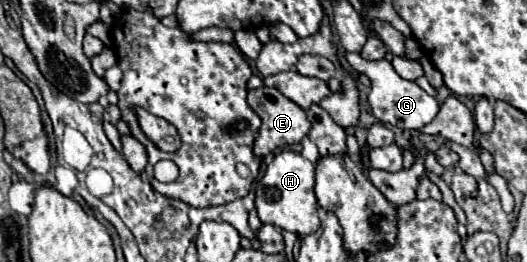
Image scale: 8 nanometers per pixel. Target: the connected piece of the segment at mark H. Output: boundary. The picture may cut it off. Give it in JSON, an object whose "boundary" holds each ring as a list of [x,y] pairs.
{"boundary":[[[292,150],[276,154],[256,184],[256,210],[262,224],[278,226],[298,234],[300,238],[316,232],[320,226],[320,216],[314,196],[314,166]]]}

